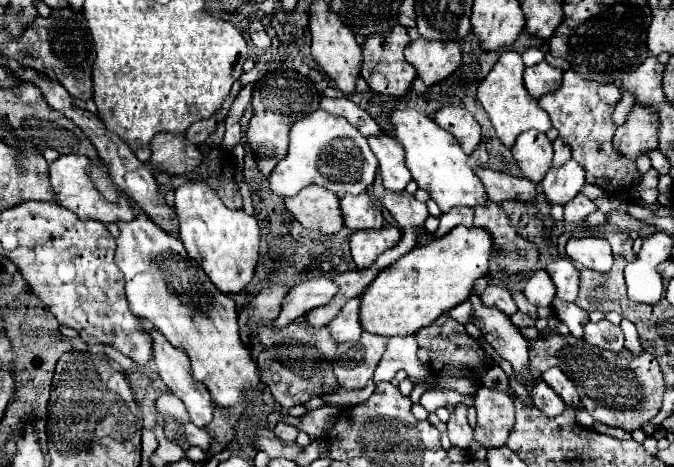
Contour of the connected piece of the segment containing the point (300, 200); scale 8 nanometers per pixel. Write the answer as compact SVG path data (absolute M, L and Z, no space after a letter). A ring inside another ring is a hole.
M306 186L296 196L284 198L284 204L288 212L308 230L334 234L344 226L338 196L320 186Z

